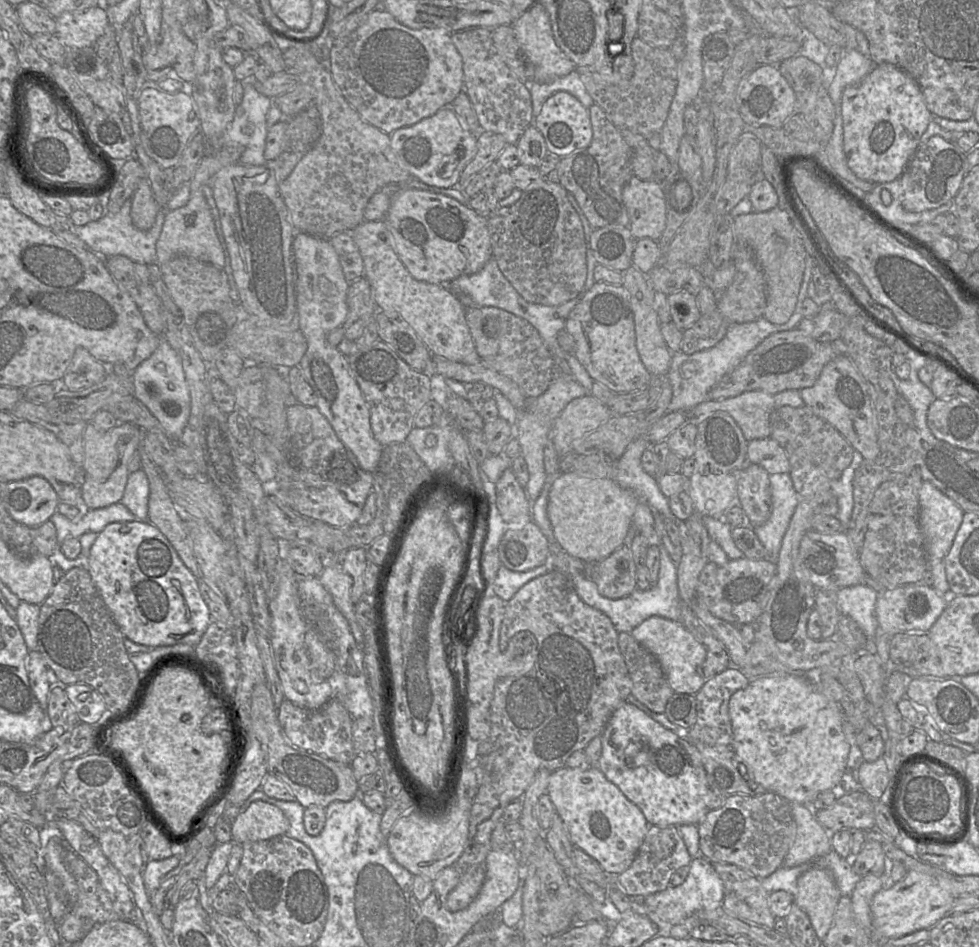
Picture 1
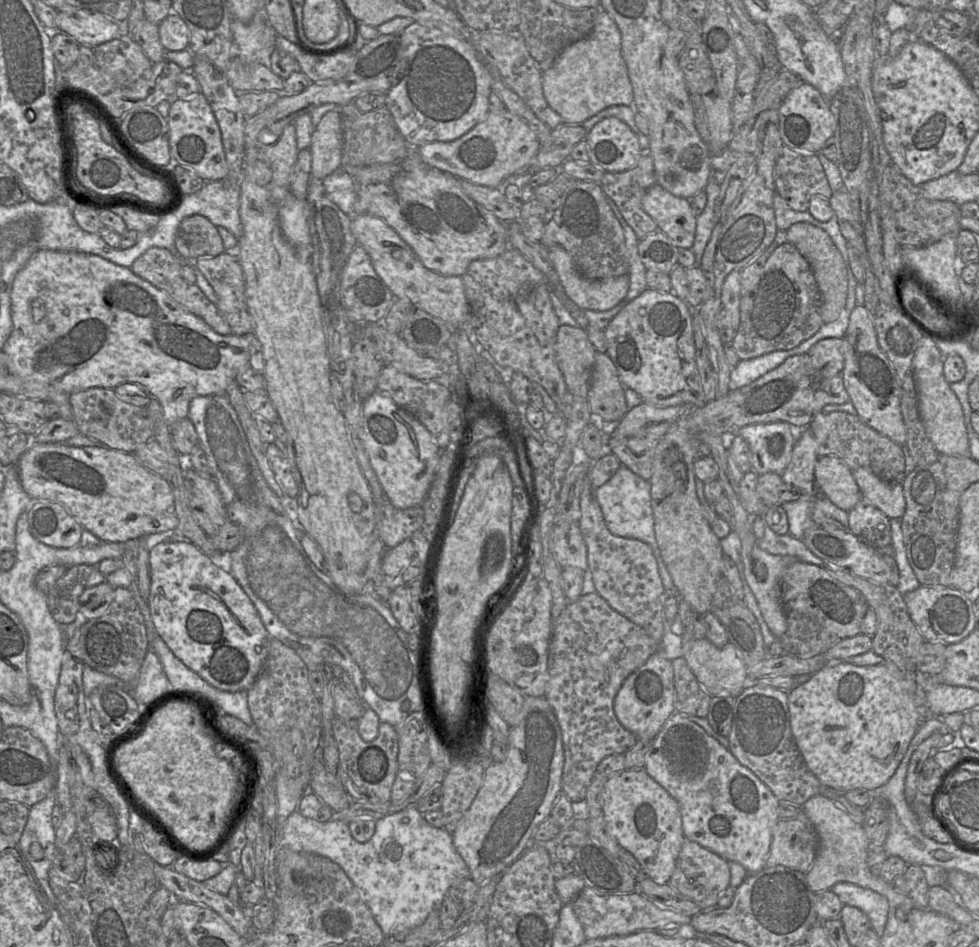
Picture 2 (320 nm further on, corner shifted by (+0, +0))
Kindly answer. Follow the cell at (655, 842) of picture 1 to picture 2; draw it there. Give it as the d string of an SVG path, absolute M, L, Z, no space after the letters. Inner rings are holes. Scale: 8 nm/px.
M685 838L668 885L696 903L702 911L705 911L717 907L720 895L730 886L730 879L728 861L698 843Z

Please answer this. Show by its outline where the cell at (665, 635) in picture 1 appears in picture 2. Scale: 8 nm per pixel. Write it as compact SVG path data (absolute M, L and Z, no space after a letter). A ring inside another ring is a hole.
M706 638L696 639L683 658L711 697L737 696L743 690L747 670L732 644L716 647Z

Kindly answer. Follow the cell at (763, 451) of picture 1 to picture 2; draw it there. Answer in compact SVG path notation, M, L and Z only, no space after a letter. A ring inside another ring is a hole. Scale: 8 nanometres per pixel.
M822 455L815 464L815 480L821 496L849 512L862 499L853 471L836 456Z

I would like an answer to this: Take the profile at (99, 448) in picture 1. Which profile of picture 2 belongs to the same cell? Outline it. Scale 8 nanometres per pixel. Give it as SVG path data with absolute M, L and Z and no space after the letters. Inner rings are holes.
M41 250L35 253L14 278L11 288L11 319L12 331L2 351L7 356L7 366L13 375L48 384L68 395L89 388L114 389L123 383L135 383L144 387L152 398L157 399L167 426L187 418L189 404L195 397L224 394L232 383L236 383L235 377L238 371L249 365L249 343L246 338L216 333L202 319L187 311L166 292L137 276L130 268L122 267L93 254L55 250Z

